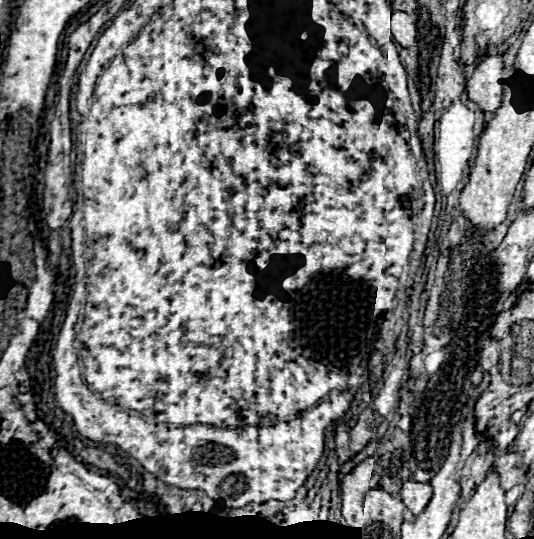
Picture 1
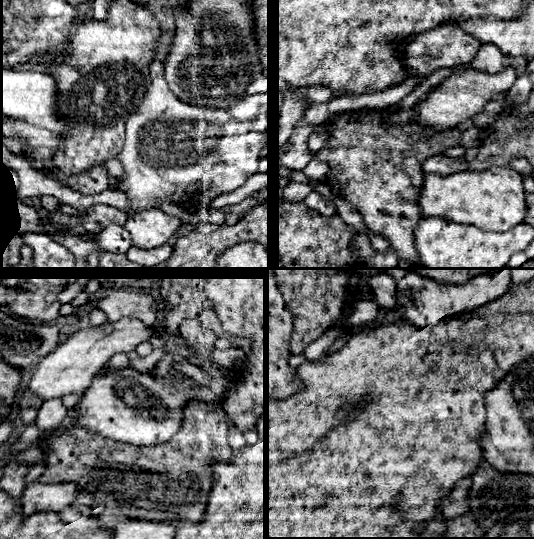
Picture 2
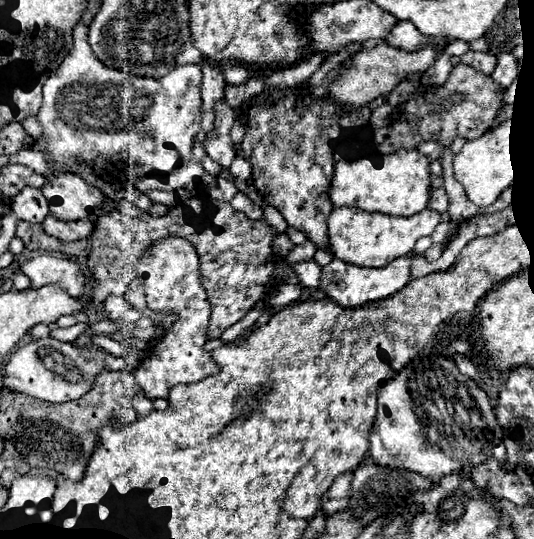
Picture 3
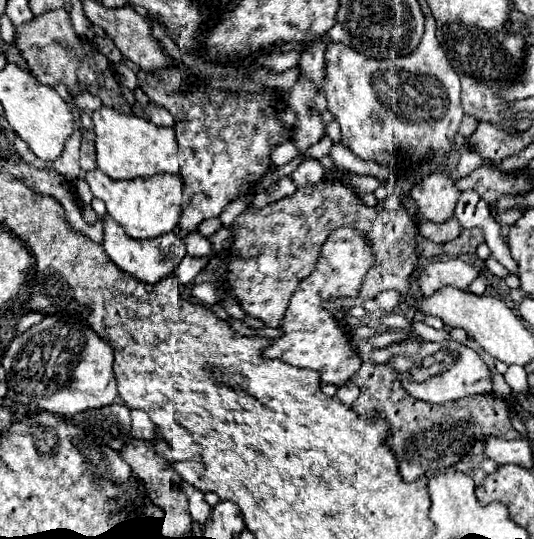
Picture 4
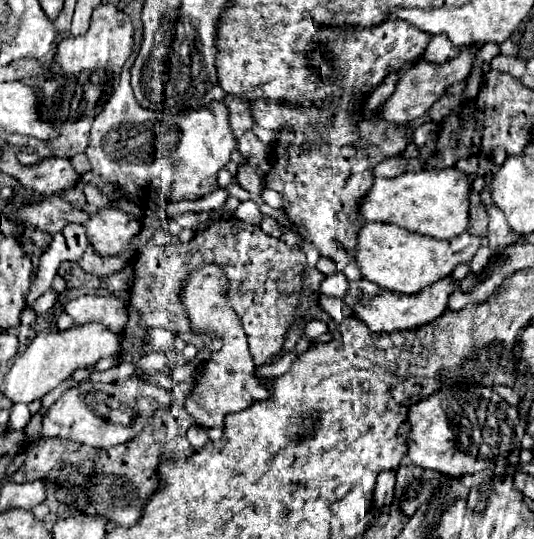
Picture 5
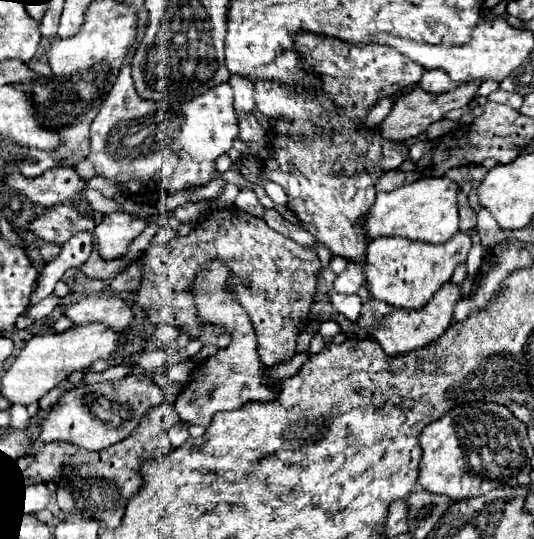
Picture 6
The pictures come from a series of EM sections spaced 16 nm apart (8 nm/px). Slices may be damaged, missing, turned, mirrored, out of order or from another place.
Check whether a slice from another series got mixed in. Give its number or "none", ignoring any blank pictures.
1

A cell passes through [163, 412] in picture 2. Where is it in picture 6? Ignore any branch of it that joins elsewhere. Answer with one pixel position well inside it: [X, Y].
[96, 417]

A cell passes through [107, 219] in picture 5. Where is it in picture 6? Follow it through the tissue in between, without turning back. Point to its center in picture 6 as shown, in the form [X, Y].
[116, 235]

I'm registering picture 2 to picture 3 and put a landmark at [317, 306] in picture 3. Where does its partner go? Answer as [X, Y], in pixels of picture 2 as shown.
[394, 328]

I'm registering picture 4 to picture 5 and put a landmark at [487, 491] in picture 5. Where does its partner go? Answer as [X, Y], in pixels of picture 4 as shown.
[35, 431]

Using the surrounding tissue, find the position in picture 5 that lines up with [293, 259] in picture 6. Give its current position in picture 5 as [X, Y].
[282, 261]

